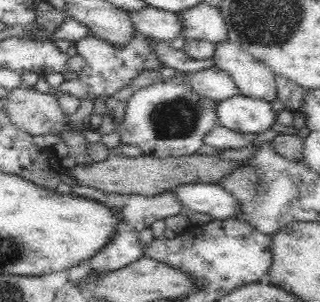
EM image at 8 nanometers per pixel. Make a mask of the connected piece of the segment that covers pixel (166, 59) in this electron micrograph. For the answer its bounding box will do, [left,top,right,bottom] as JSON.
[148,39,212,72]

